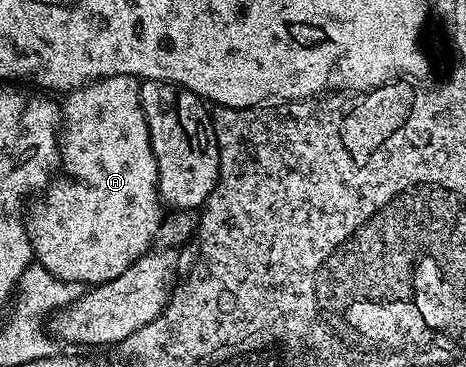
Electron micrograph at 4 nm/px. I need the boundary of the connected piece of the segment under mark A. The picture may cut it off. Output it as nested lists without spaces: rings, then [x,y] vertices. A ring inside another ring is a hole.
[[[104,76],[101,80],[90,80],[81,88],[75,88],[64,97],[60,105],[61,110],[61,130],[59,133],[59,164],[69,175],[69,180],[58,179],[50,183],[43,198],[37,205],[30,207],[27,212],[27,227],[29,229],[29,241],[33,246],[33,255],[36,263],[42,264],[55,278],[66,280],[67,282],[80,283],[84,286],[96,286],[105,284],[108,280],[119,278],[127,266],[131,266],[141,255],[144,255],[150,246],[157,239],[157,231],[163,221],[163,201],[161,192],[157,188],[157,163],[155,154],[151,146],[149,137],[149,127],[147,118],[143,114],[141,105],[141,84],[136,76]]]

